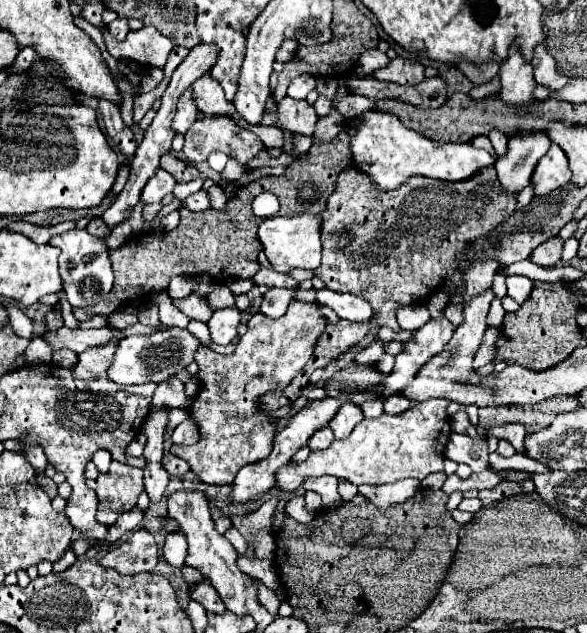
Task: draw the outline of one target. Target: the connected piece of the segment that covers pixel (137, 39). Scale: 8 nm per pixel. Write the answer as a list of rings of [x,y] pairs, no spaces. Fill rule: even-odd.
[[[103,26],[103,40],[107,52],[117,60],[131,60],[145,68],[163,68],[169,52],[175,48],[173,40],[161,36],[153,26],[145,26],[137,32],[129,32],[129,36],[119,42],[115,40],[107,26]]]

